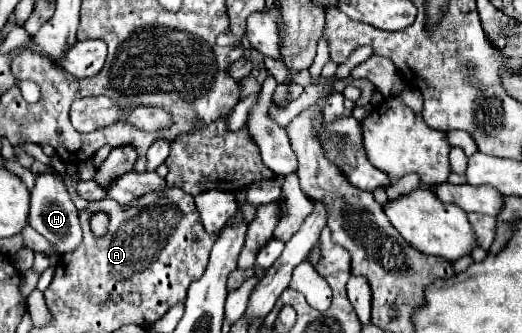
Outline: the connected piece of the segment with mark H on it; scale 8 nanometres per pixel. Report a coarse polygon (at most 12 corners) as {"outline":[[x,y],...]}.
{"outline":[[37,176],[29,224],[57,258],[83,234],[63,180]]}

